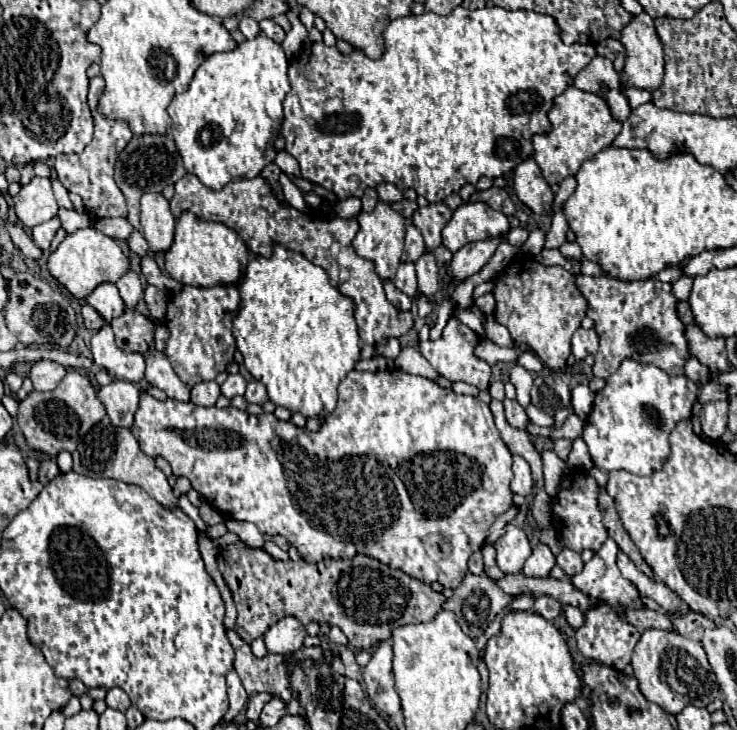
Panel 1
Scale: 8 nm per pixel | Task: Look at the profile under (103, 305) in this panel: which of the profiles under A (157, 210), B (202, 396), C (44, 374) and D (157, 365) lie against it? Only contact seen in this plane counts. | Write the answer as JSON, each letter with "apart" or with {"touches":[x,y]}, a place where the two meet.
{"A":"apart","B":"apart","C":"apart","D":"apart"}

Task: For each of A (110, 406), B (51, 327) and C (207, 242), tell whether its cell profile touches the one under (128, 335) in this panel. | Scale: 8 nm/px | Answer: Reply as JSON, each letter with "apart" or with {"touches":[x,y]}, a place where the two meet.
{"A":"apart","B":"apart","C":"apart"}

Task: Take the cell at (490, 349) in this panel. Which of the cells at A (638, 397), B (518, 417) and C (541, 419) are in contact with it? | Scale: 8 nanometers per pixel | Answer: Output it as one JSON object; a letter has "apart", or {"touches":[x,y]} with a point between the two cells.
{"A":"apart","B":"apart","C":"apart"}

